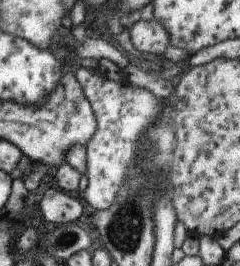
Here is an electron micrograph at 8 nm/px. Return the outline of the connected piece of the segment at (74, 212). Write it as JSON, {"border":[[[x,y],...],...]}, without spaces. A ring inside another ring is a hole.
{"border":[[[51,188],[40,202],[40,209],[44,220],[64,225],[77,222],[88,208],[85,208],[83,200],[67,191]]]}

